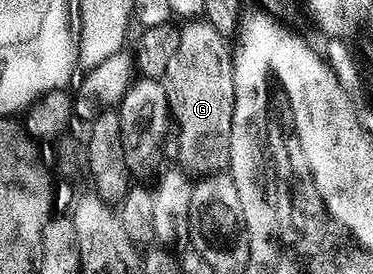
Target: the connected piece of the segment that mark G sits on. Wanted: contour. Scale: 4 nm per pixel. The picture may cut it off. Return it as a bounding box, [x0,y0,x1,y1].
[163,18,235,174]

